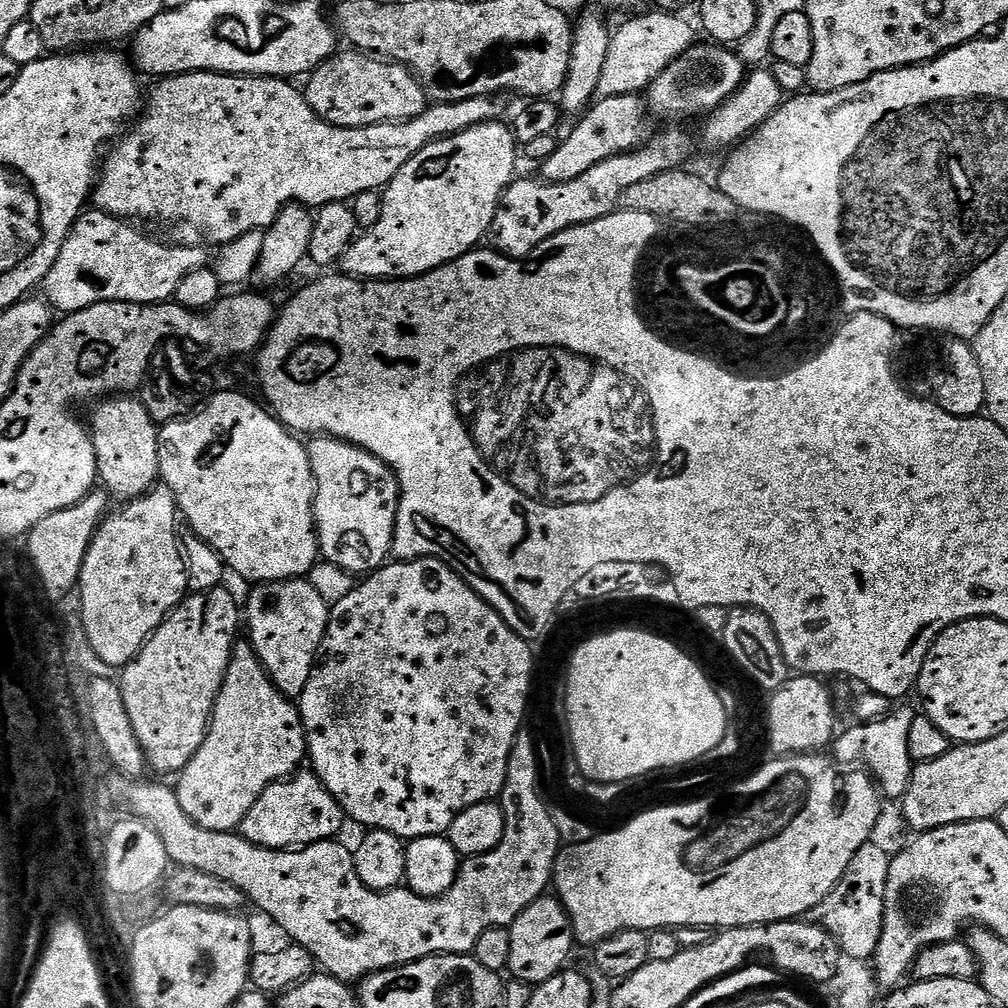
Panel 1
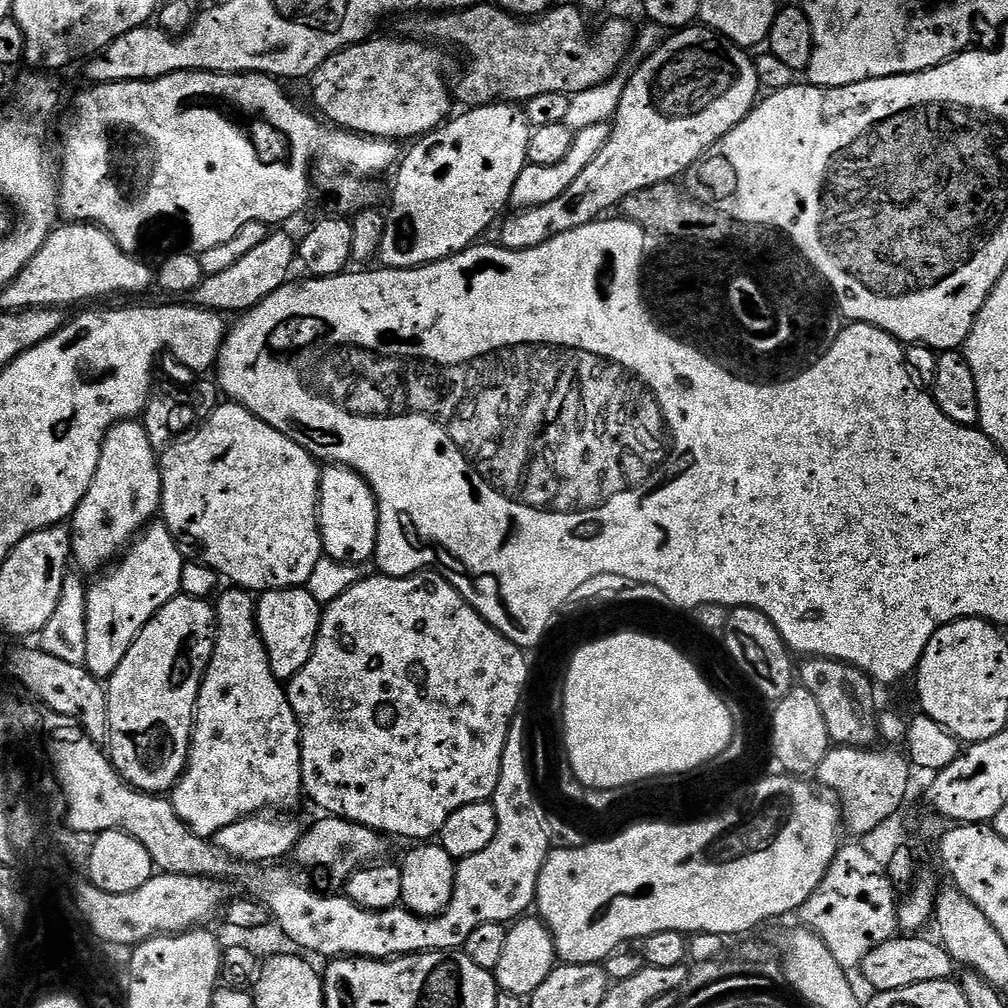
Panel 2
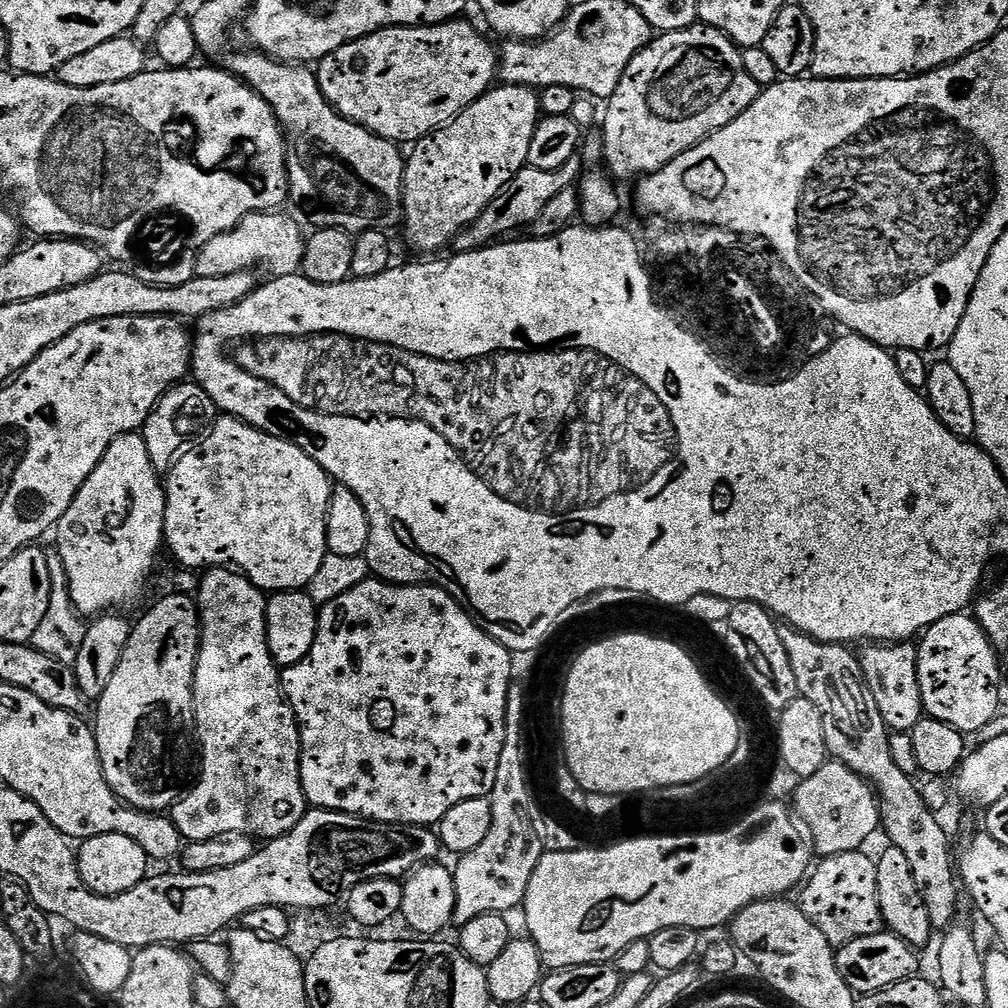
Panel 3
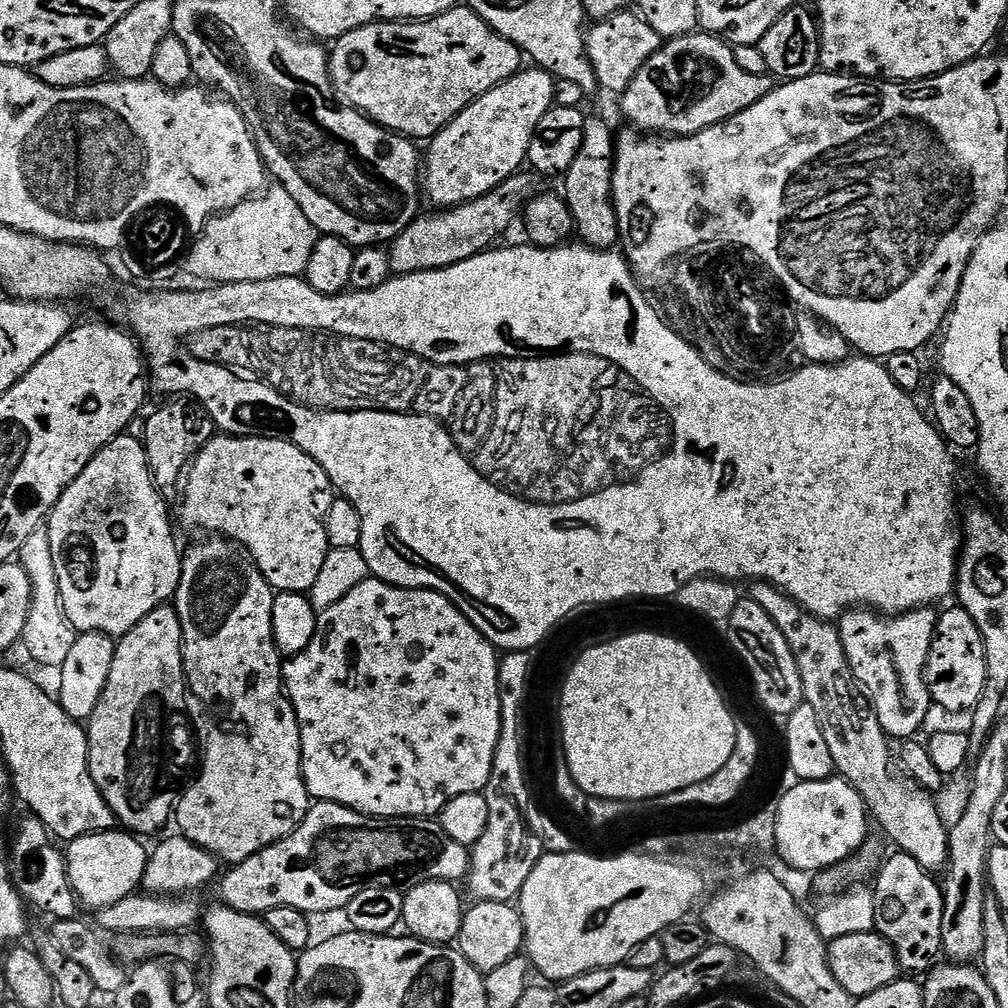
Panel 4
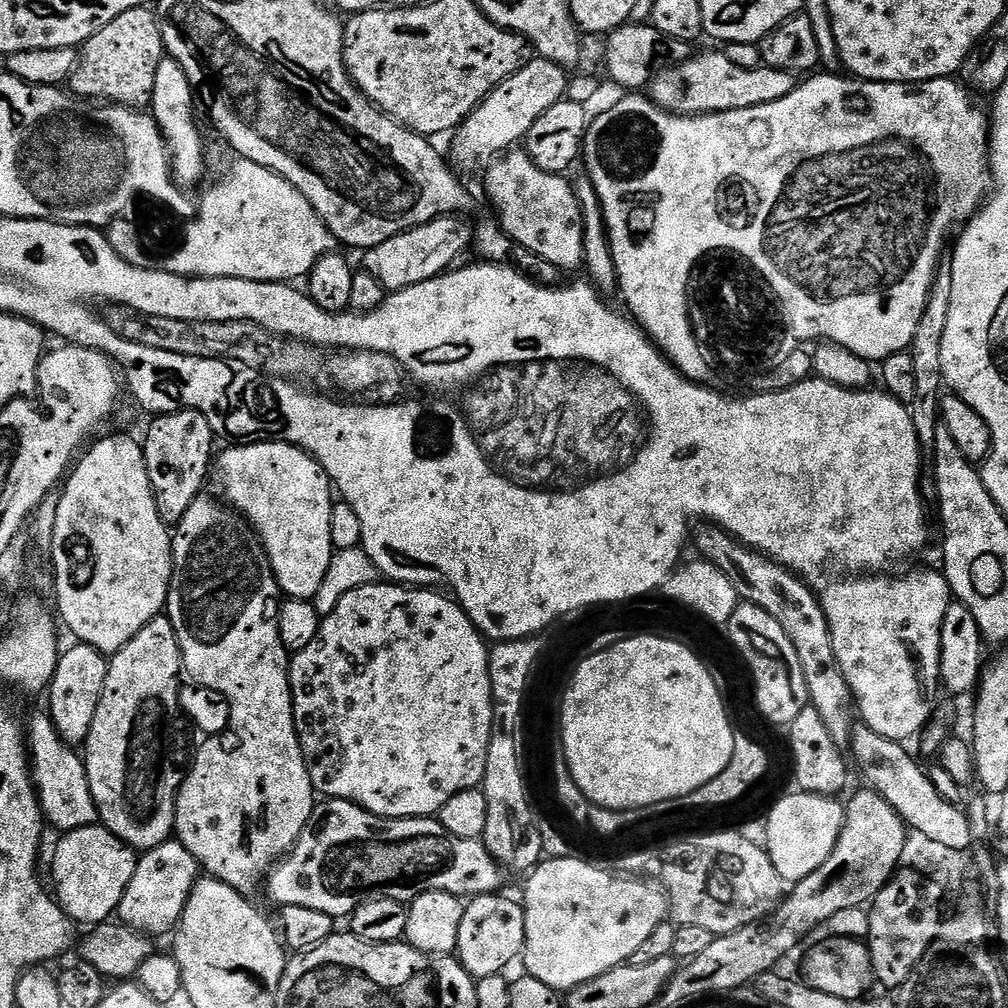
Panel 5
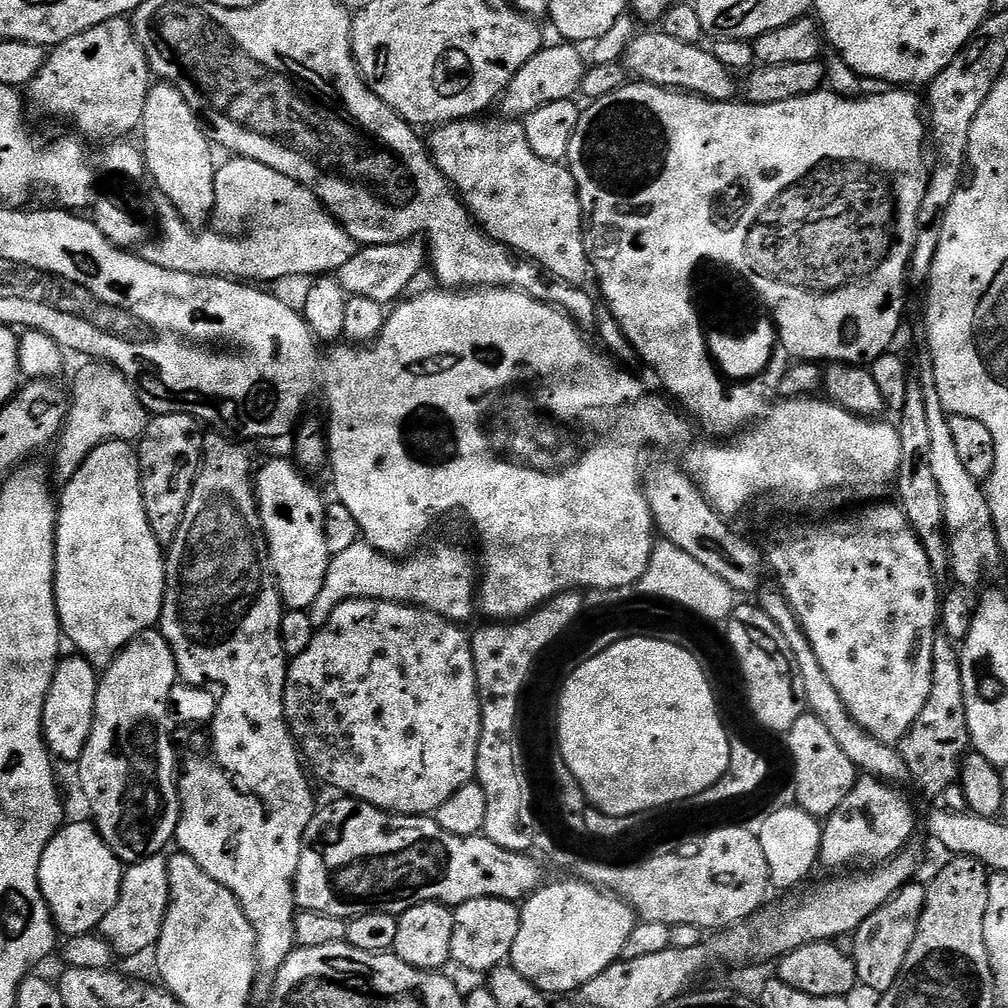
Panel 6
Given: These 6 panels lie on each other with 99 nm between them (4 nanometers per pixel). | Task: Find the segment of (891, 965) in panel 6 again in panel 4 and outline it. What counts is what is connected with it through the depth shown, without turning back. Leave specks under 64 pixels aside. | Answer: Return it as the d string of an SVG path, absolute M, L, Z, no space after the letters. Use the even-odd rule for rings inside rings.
M896 850L875 873L873 900L875 931L894 950L904 974L927 973L942 956L942 914L944 890L937 877L910 854ZM884 864L884 865L883 865ZM880 872L880 873L879 873ZM937 959L937 960L936 960ZM936 960L936 961L935 961Z

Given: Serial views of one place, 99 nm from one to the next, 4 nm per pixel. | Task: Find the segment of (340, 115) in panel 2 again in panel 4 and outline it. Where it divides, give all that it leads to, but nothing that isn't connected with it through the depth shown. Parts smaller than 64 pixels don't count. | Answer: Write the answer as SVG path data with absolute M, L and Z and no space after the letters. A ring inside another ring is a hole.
M457 6L429 20L377 22L362 26L358 30L350 30L350 34L341 36L339 40L331 45L330 55L328 57L328 69L332 75L332 85L336 87L339 97L344 103L352 105L353 108L357 108L359 112L364 113L374 123L382 125L390 132L396 132L399 136L406 136L413 142L421 142L420 140L428 142L431 141L433 136L438 135L455 116L462 114L462 110L466 110L466 106L473 104L479 96L486 94L491 88L502 83L503 80L510 79L515 72L521 71L522 63L520 64L520 59L522 59L520 49L495 32L475 10L469 6Z

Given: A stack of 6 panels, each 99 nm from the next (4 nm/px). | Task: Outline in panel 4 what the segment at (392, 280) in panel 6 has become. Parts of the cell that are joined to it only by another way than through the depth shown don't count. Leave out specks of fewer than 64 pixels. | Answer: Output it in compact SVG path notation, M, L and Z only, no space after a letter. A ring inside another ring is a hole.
M517 174L502 182L484 196L459 204L457 208L433 211L433 216L421 214L402 234L395 236L387 245L393 273L397 276L418 274L454 266L474 258L479 252L487 252L512 223L521 219L526 207L526 197L533 191L531 175ZM529 191L529 192L528 192ZM528 192L528 193L527 193ZM525 195L525 196L524 196ZM496 240L496 241L495 241Z

